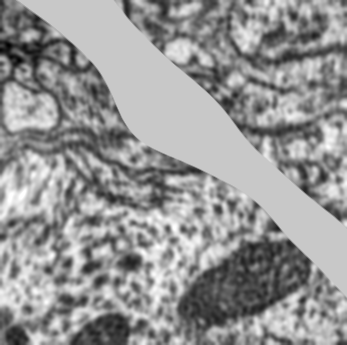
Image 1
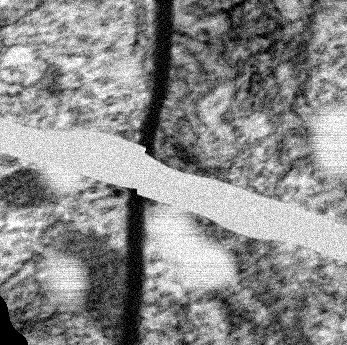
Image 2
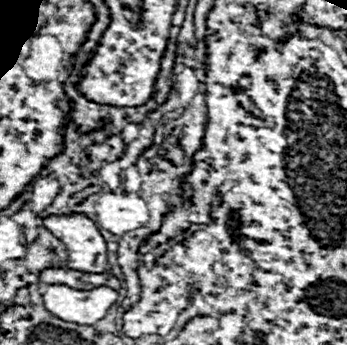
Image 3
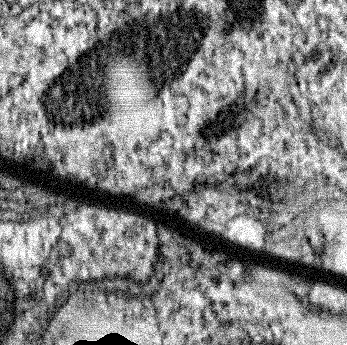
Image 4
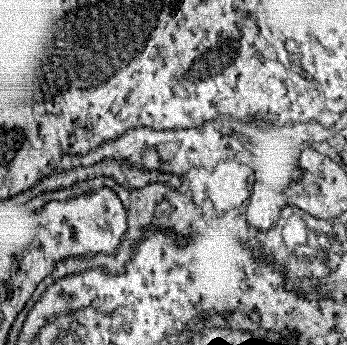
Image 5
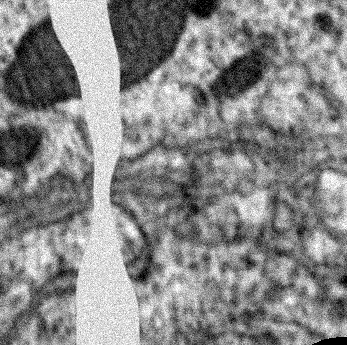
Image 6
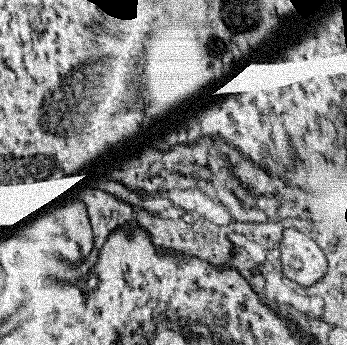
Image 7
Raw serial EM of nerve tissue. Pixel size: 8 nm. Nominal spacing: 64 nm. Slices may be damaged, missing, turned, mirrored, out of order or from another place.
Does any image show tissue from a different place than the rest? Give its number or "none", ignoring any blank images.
none

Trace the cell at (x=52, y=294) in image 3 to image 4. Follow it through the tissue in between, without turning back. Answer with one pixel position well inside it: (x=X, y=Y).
(x=343, y=257)

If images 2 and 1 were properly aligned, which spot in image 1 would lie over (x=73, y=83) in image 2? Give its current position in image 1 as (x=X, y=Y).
(x=20, y=308)

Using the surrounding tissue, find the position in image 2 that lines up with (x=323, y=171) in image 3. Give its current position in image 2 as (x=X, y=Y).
(x=105, y=292)

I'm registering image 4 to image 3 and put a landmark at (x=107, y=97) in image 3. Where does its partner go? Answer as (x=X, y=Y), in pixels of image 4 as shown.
(x=153, y=256)

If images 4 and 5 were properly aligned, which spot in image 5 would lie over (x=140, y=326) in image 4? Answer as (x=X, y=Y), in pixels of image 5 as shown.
(x=121, y=312)

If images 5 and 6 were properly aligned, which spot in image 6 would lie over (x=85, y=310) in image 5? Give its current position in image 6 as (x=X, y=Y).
(x=64, y=344)

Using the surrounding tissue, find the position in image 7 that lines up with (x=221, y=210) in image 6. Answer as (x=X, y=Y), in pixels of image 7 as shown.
(x=166, y=234)

